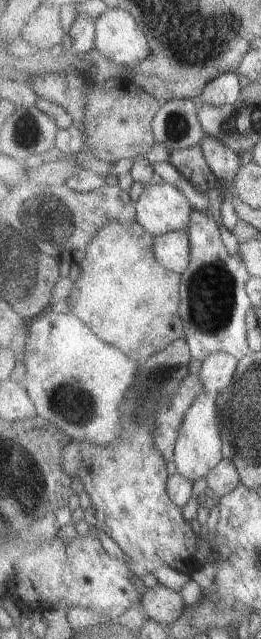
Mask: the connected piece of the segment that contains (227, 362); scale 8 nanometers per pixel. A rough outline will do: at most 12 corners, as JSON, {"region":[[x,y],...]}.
{"region":[[227,352],[203,360],[200,380],[208,393],[233,384],[239,360]]}

